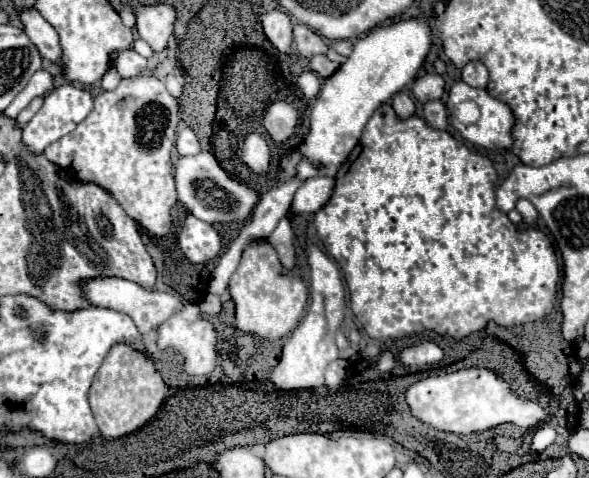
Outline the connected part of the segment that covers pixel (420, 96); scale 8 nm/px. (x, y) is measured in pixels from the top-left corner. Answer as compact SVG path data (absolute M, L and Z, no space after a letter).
M424 74L412 84L412 94L418 102L440 100L444 94L444 80L438 74Z

